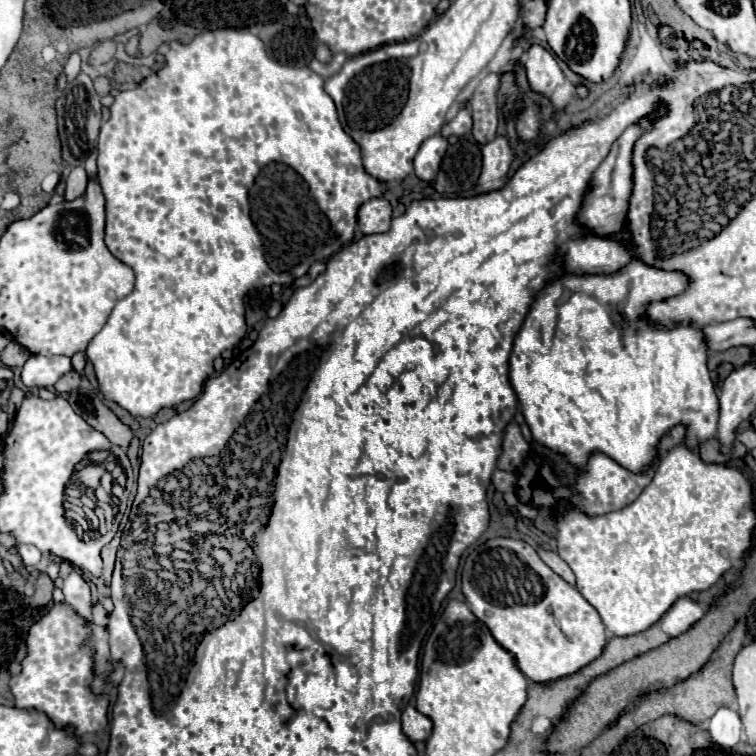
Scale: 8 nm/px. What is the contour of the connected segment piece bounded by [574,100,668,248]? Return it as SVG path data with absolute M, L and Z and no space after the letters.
M658 102L656 108L650 112L650 116L644 116L642 120L638 120L638 124L630 124L630 128L626 128L622 132L622 136L612 144L608 156L602 160L602 164L596 168L596 172L590 178L590 188L584 194L582 206L576 214L576 224L586 228L590 234L594 236L602 236L602 238L614 238L620 242L626 242L630 248L632 246L632 232L628 230L628 208L630 208L630 192L634 186L632 174L634 174L634 166L632 166L632 152L634 152L634 142L638 140L638 136L642 136L642 132L648 132L654 124L654 120L666 116L668 112L668 104L666 102Z

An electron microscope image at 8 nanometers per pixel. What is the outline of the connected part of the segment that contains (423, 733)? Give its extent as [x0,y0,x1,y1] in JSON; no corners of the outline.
[402,706,432,742]

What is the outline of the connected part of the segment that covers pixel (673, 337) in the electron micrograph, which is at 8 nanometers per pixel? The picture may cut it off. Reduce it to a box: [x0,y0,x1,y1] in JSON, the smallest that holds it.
[510,258,718,472]

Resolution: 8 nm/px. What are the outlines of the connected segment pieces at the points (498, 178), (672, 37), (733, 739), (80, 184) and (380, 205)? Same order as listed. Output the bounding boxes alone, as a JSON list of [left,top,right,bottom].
[[474,136,512,194],[658,24,676,50],[706,708,742,752],[64,166,88,202],[358,198,392,234]]

